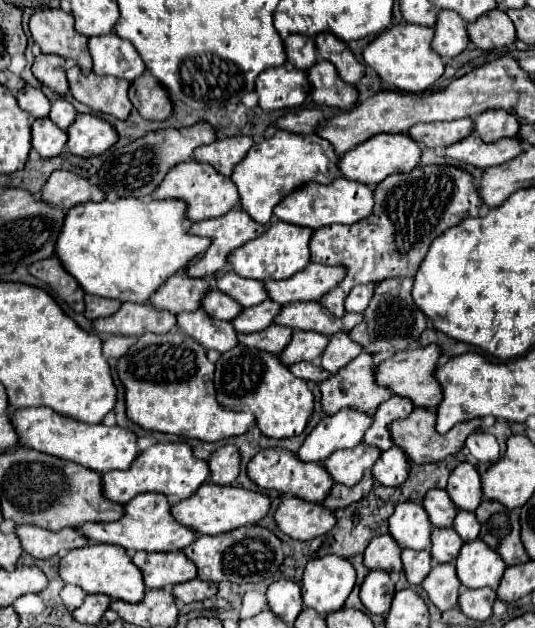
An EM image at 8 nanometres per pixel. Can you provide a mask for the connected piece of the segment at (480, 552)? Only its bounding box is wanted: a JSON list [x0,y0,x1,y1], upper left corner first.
[456,538,504,588]

